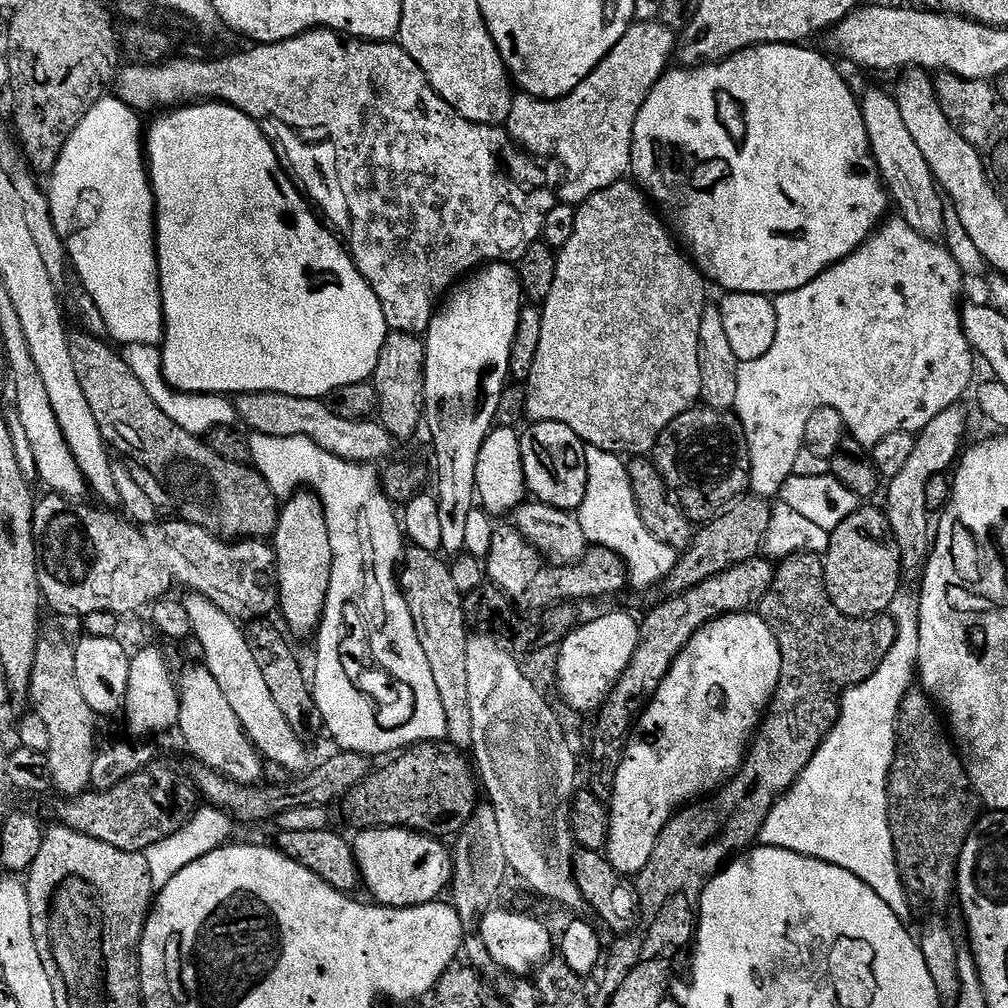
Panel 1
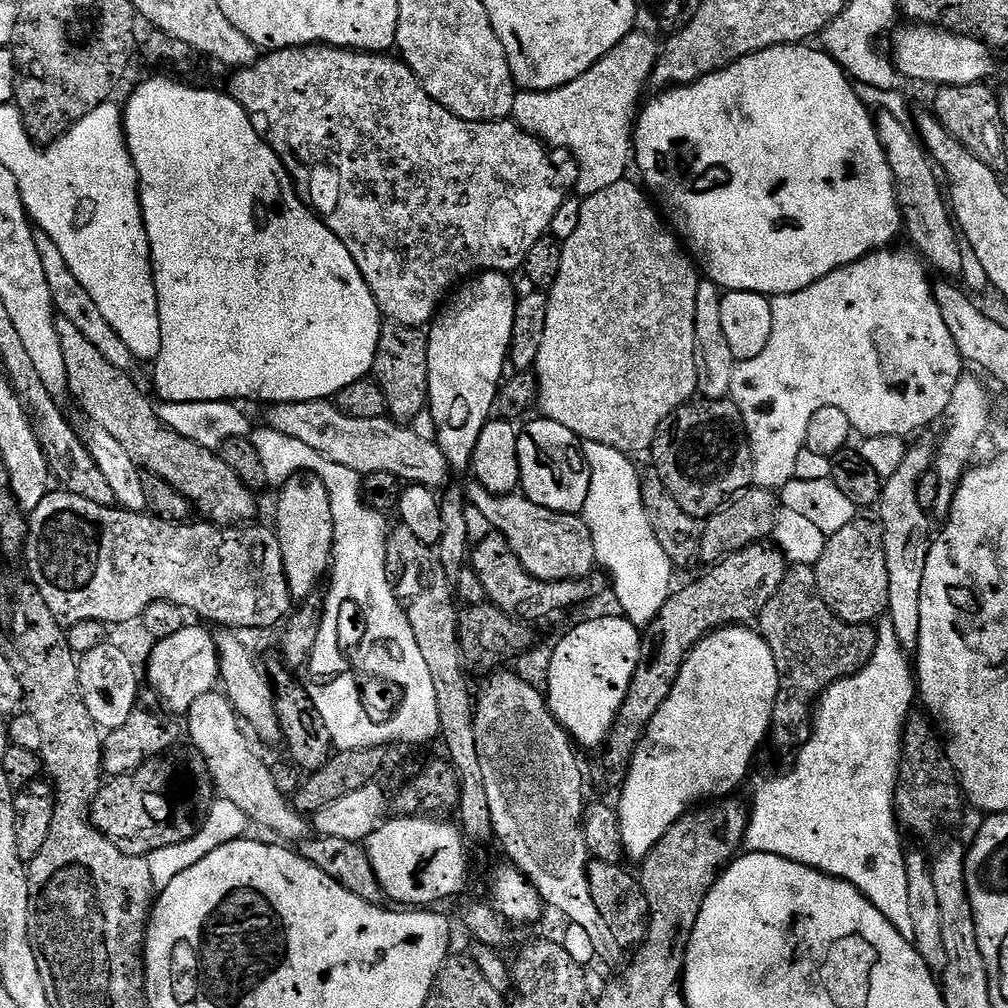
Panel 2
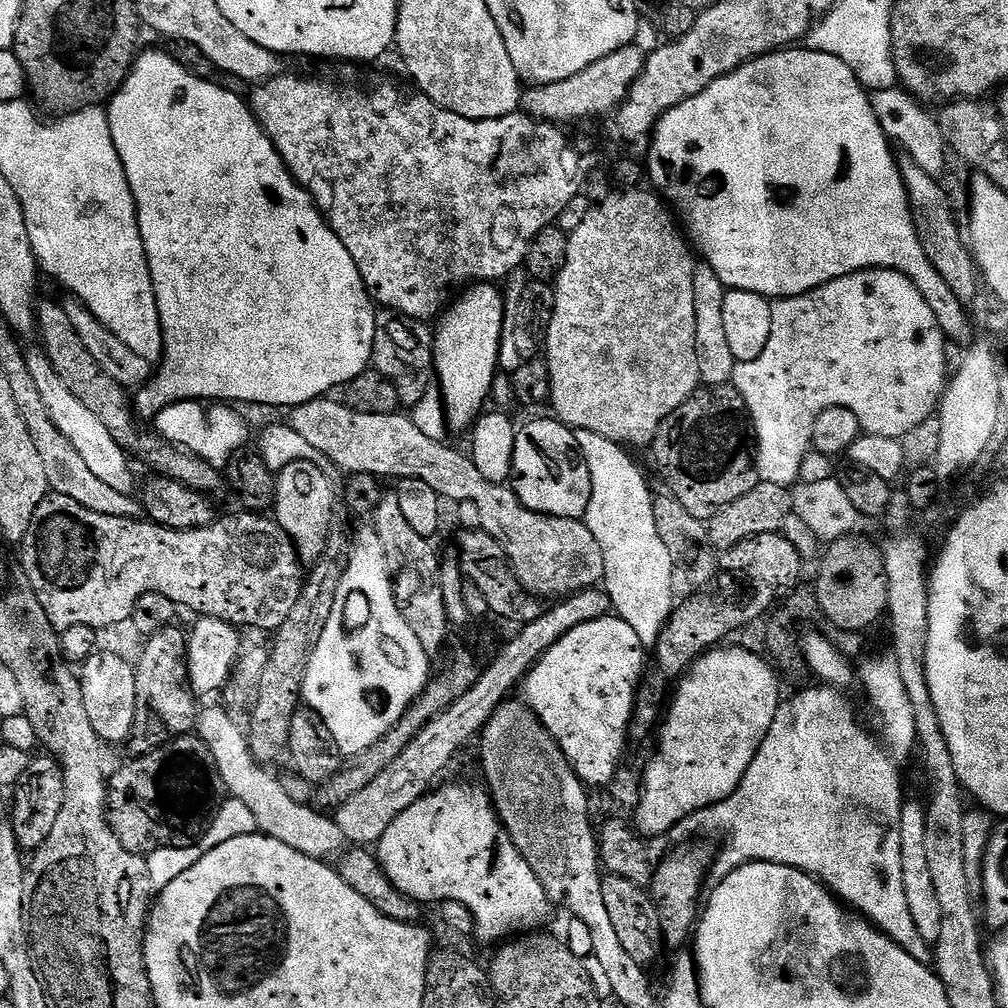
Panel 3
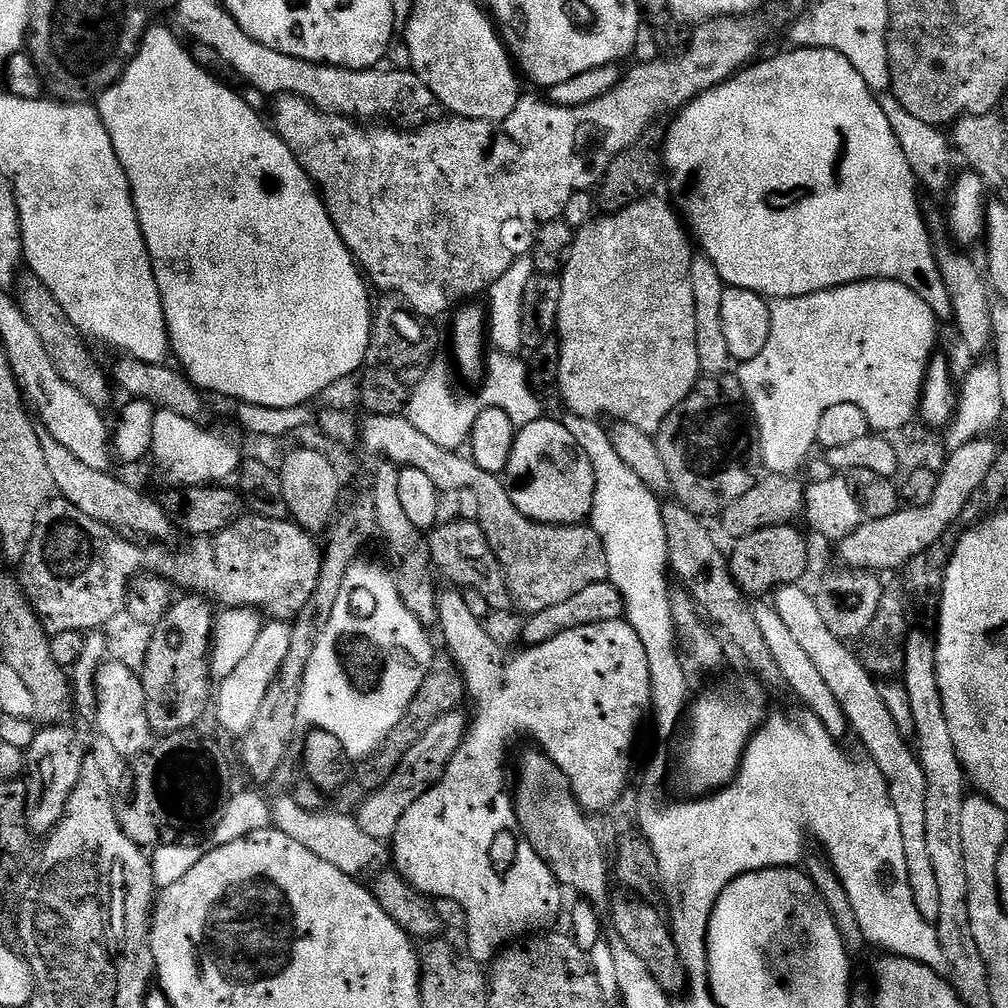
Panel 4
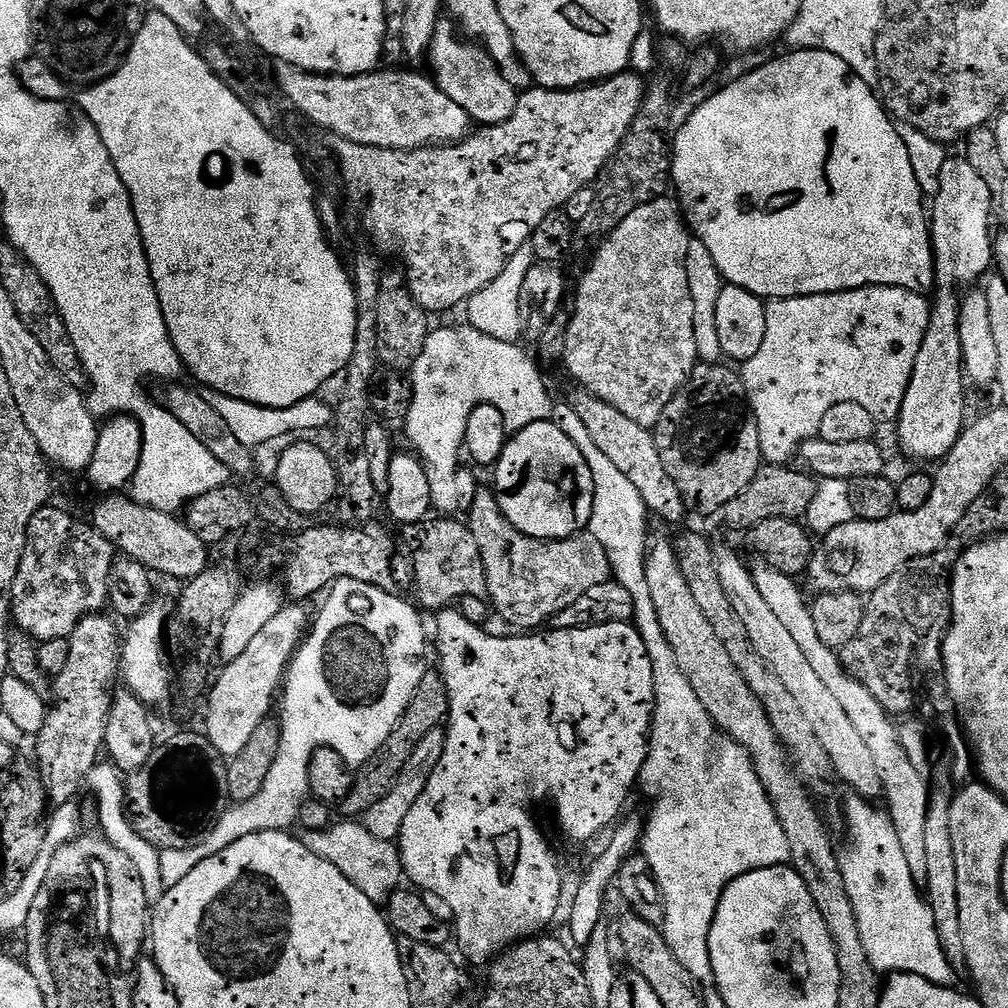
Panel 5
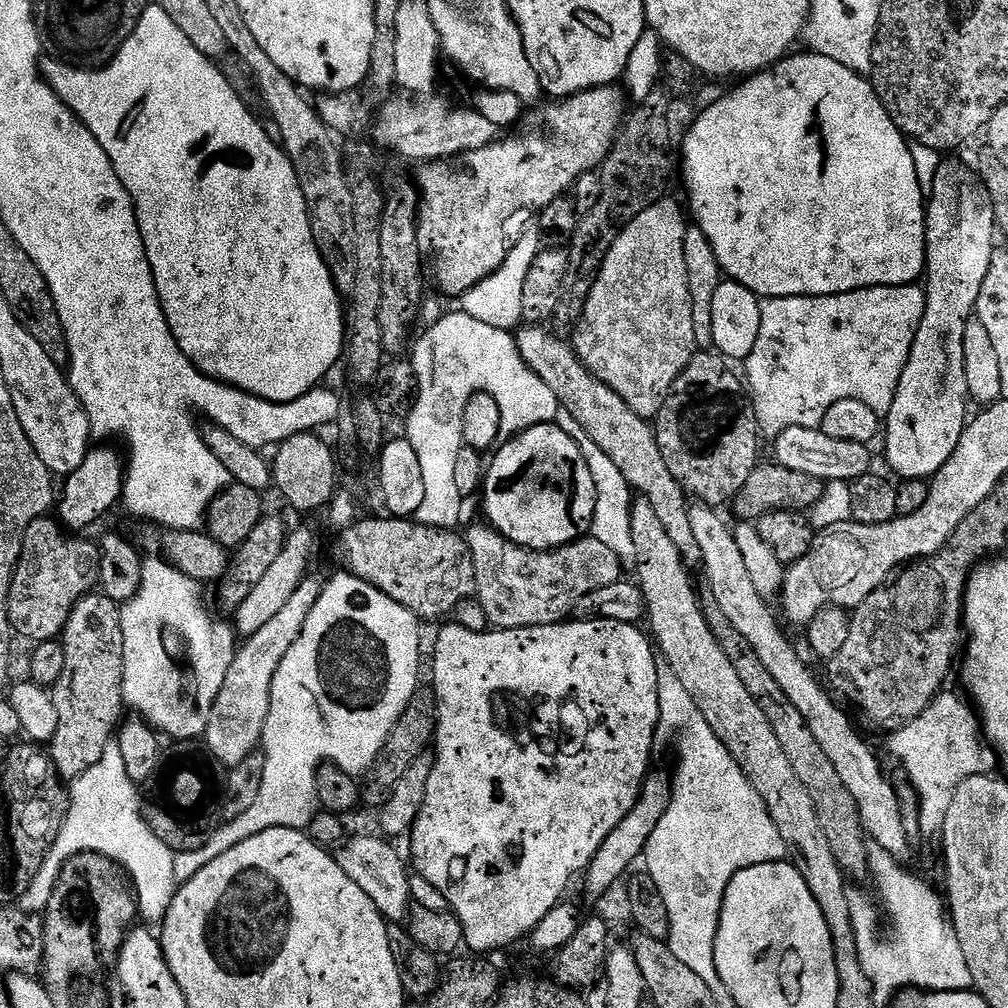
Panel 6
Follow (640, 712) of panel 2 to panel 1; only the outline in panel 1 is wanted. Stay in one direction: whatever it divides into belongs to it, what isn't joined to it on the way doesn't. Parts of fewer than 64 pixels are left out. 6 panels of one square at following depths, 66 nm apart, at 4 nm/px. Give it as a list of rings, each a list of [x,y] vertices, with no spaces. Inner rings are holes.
[[[770,559],[748,560],[745,564],[734,566],[714,578],[708,578],[706,582],[702,582],[682,594],[661,599],[661,604],[645,620],[639,621],[640,637],[638,638],[638,646],[634,650],[634,658],[630,658],[630,666],[626,666],[622,678],[618,678],[614,690],[608,695],[608,703],[600,709],[595,717],[595,720],[597,719],[596,729],[592,732],[593,786],[591,785],[595,795],[601,798],[611,797],[612,783],[616,777],[616,765],[618,758],[624,755],[624,746],[630,735],[630,726],[635,725],[640,713],[654,698],[656,691],[662,686],[670,666],[676,661],[678,654],[682,654],[682,650],[690,642],[690,638],[694,638],[694,634],[698,634],[698,630],[702,630],[702,626],[714,622],[719,616],[729,616],[735,612],[750,612],[759,609],[762,598],[768,593],[772,585],[773,571],[774,564]]]

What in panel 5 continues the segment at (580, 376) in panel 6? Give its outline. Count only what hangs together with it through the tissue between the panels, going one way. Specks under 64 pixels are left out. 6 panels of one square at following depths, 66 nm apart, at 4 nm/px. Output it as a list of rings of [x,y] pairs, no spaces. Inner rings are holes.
[[[576,390],[576,393],[570,397],[570,403],[574,414],[582,418],[590,438],[594,438],[594,446],[598,446],[598,450],[602,450],[602,454],[606,454],[606,458],[610,458],[610,462],[614,462],[614,466],[618,466],[618,470],[622,470],[622,474],[630,478],[638,494],[642,494],[642,502],[648,507],[649,513],[670,524],[680,523],[688,514],[688,509],[680,489],[670,478],[666,466],[662,463],[655,435],[649,429],[638,426],[638,422],[626,418],[622,410],[614,410],[614,406],[602,402],[586,391]]]

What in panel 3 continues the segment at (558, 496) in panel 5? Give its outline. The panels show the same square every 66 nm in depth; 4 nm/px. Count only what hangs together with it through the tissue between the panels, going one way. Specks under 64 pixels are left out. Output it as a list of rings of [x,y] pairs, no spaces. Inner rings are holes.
[[[555,418],[532,420],[516,434],[510,487],[520,504],[538,514],[583,520],[590,506],[592,479],[588,464],[576,447],[576,434]]]

